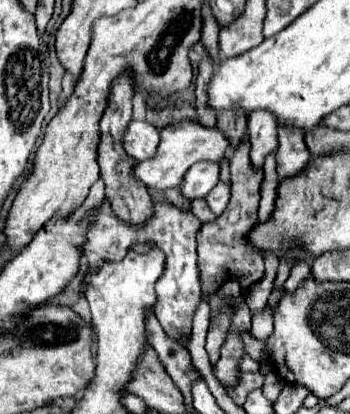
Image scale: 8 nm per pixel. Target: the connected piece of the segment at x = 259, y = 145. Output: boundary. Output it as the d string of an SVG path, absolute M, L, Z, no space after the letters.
M255 112L249 118L249 138L251 138L251 164L255 170L263 170L265 156L277 148L277 126L271 114Z

